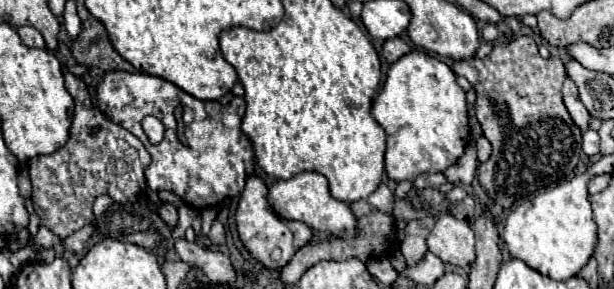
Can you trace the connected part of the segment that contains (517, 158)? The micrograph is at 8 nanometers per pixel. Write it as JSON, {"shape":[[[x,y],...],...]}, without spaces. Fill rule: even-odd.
{"shape":[[[517,37],[507,43],[495,43],[493,51],[485,59],[459,59],[453,61],[453,71],[467,77],[477,91],[477,121],[483,127],[483,135],[493,145],[491,157],[479,165],[477,179],[487,189],[493,203],[501,207],[513,207],[519,199],[529,197],[537,189],[555,185],[567,179],[581,159],[581,131],[573,123],[567,107],[561,99],[561,85],[567,77],[563,61],[555,55],[549,59],[541,57],[531,37]]]}

